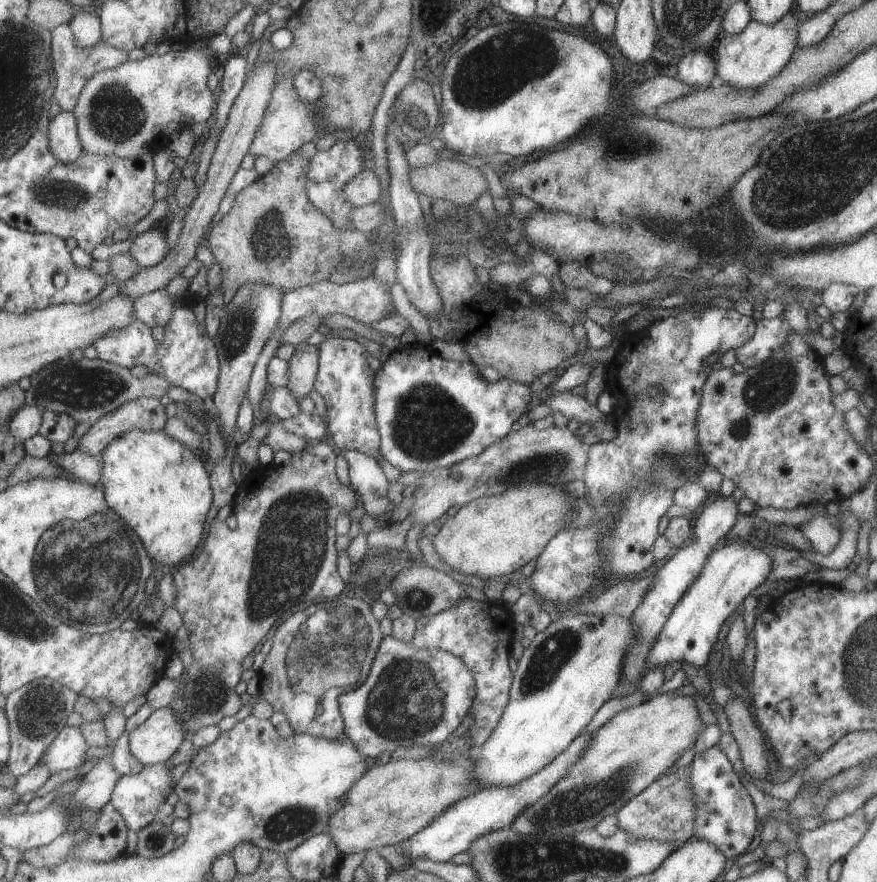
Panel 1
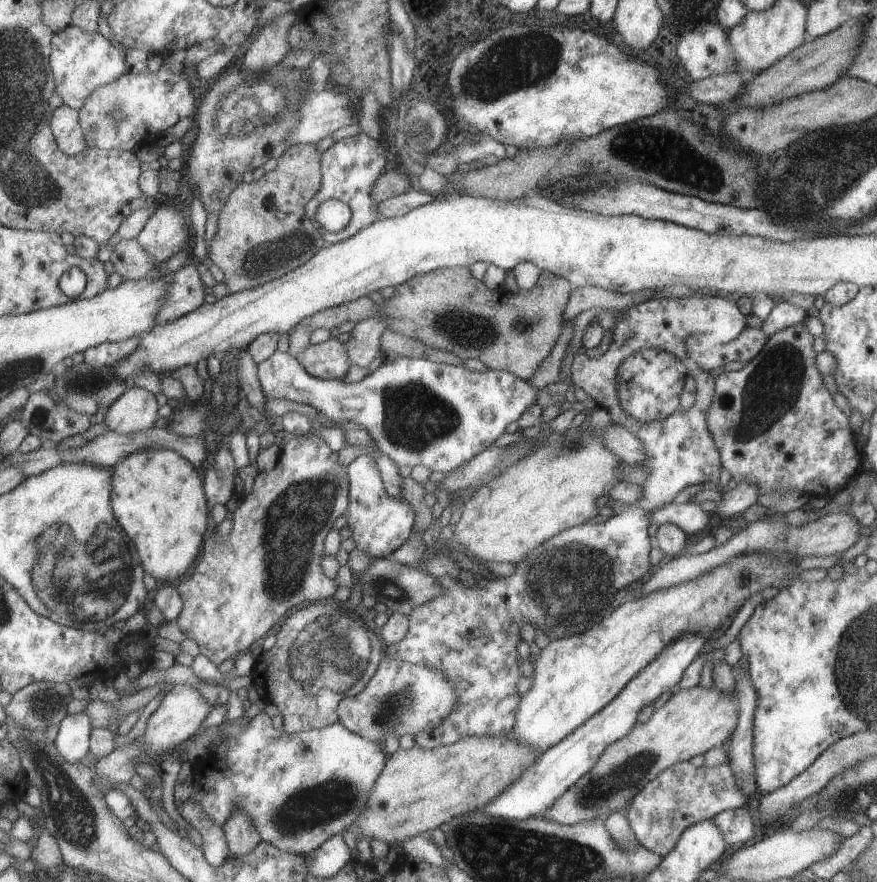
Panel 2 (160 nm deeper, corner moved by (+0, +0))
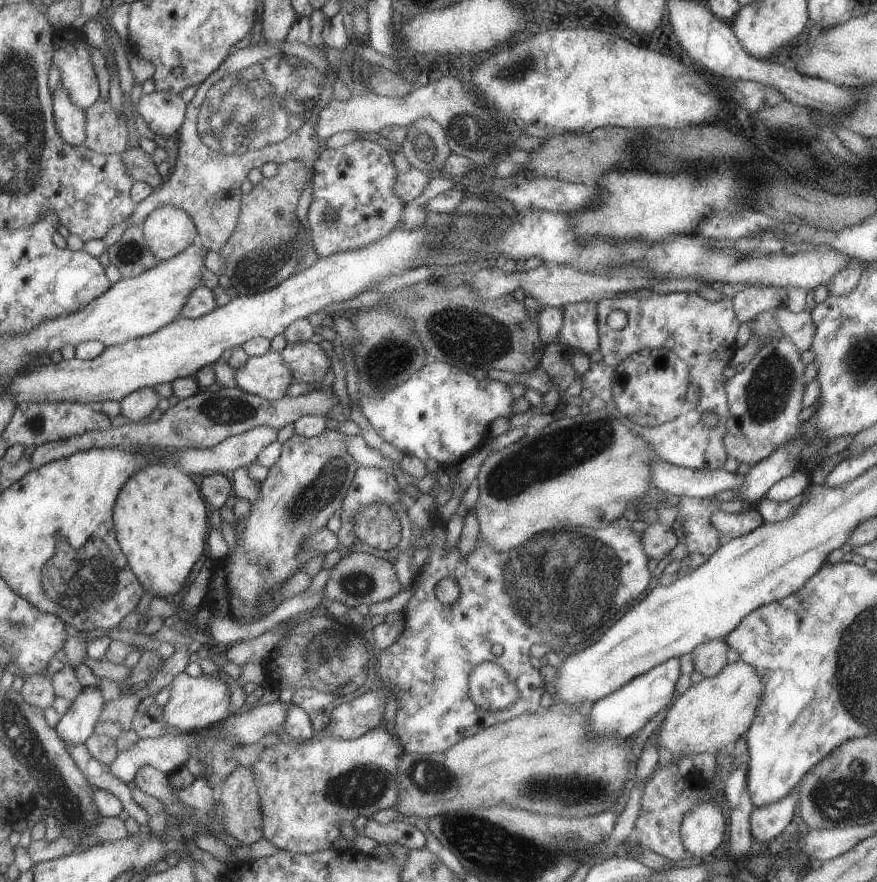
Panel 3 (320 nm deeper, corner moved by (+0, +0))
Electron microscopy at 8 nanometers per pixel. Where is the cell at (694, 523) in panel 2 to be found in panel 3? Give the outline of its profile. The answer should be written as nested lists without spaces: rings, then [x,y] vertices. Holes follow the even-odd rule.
[[[755,506],[743,508],[738,513],[724,513],[718,510],[710,516],[710,523],[724,535],[726,539],[734,539],[746,535],[755,527],[763,524],[764,520],[756,511]]]

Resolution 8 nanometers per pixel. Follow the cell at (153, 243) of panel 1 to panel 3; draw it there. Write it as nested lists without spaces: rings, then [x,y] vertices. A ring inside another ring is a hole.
[[[161,205],[142,220],[142,233],[147,248],[162,261],[198,241],[194,222],[178,206]]]

